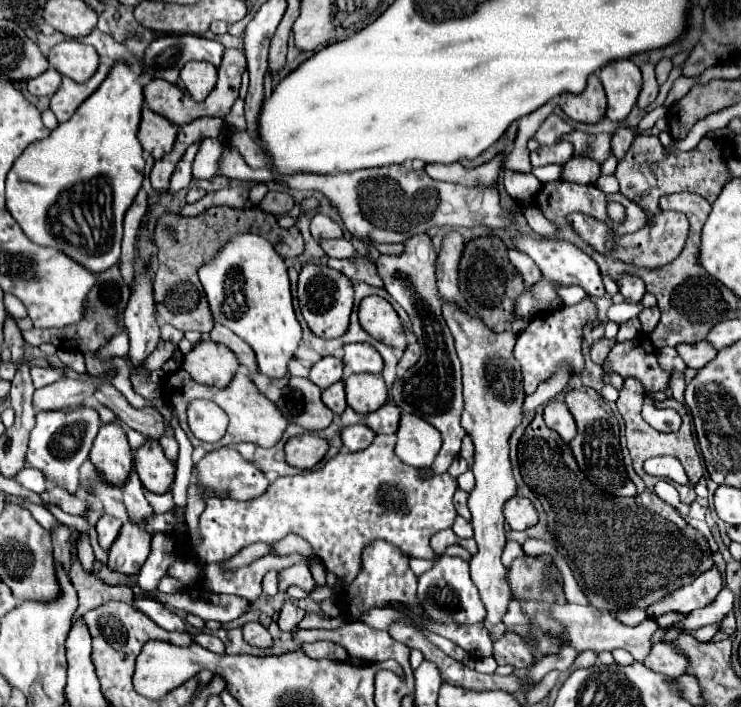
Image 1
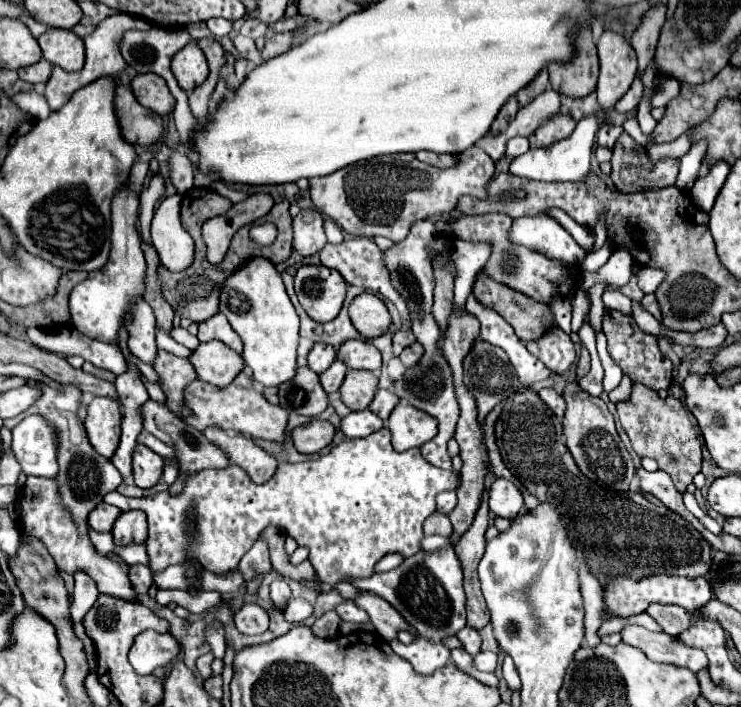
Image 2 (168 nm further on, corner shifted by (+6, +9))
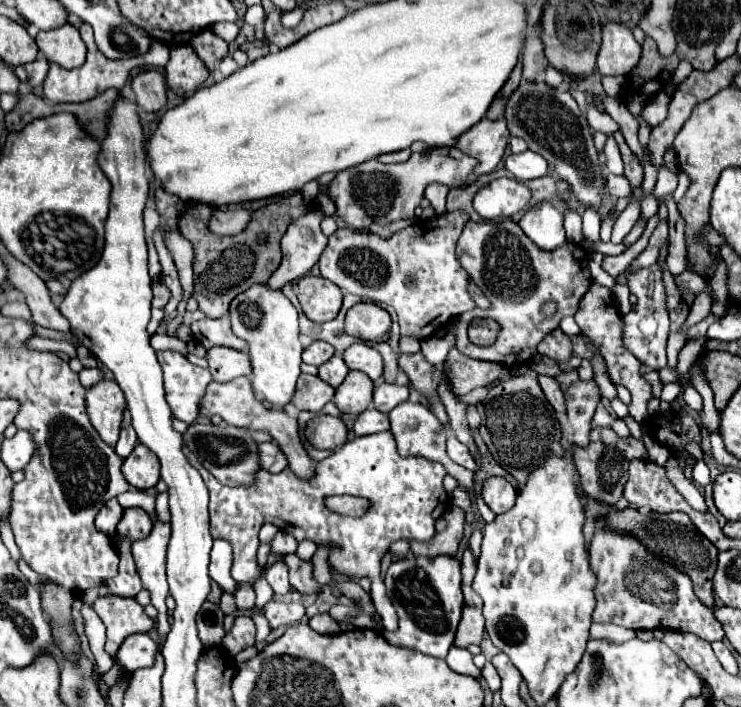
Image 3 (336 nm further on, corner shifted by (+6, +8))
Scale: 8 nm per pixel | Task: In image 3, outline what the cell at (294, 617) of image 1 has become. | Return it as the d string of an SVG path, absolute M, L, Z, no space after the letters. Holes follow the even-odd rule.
M274 563L274 565L270 565L266 571L264 571L264 575L266 575L266 581L270 583L270 587L274 589L274 593L276 595L286 595L288 591L290 591L290 581L288 581L288 569L286 569L286 565L284 563Z

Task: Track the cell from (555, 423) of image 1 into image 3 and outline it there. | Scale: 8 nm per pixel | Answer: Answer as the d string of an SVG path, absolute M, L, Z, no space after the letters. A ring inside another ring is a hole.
M540 375L540 387L546 395L546 399L550 401L550 405L558 411L558 413L566 413L566 403L564 403L564 393L560 389L560 385L556 383L554 377L546 377L546 375Z

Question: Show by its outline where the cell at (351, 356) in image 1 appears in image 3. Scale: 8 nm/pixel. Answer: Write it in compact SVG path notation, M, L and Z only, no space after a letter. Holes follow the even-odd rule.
M366 343L350 345L350 349L344 351L344 361L346 361L348 369L362 371L372 381L376 381L382 375L382 357L374 347L370 347Z

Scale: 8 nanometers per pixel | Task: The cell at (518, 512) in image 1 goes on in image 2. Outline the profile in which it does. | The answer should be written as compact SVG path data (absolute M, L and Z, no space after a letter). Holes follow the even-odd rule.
M496 478L490 484L488 506L496 516L514 518L520 514L520 510L524 506L524 498L522 498L522 492L510 480Z

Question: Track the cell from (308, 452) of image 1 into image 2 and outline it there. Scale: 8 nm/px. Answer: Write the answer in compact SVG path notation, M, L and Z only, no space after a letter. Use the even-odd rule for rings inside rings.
M314 418L312 422L294 428L292 440L294 440L294 446L298 448L298 452L316 454L332 442L334 434L336 434L336 430L330 422Z

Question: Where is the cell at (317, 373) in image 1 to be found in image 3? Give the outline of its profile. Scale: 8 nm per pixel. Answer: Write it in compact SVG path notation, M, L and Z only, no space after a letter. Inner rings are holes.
M314 341L308 349L304 349L304 363L316 365L320 367L322 363L326 363L330 357L334 355L334 347L326 345L326 341Z

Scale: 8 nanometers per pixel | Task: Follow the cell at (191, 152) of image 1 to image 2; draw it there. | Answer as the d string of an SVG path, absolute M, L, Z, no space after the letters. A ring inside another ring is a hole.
M152 176L150 186L140 196L140 232L142 232L144 244L152 244L150 242L150 222L154 216L154 204L160 196L164 196L164 180L160 176Z

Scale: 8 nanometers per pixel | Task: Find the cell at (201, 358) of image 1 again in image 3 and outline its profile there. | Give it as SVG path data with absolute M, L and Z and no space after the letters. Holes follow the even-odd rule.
M212 347L206 353L208 369L216 383L228 383L240 375L250 375L250 359L244 351L236 351L230 347Z

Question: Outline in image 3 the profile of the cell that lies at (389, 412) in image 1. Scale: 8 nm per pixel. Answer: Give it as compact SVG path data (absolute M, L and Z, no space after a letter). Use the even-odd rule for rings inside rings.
M382 383L374 389L374 407L382 413L390 413L396 405L408 399L408 389L392 383Z

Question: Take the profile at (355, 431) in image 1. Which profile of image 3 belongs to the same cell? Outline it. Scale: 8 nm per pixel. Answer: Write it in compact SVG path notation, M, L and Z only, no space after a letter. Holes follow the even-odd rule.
M374 407L366 409L364 413L360 413L358 419L354 421L354 433L356 435L372 435L372 433L388 431L388 429L390 429L388 415L378 413Z

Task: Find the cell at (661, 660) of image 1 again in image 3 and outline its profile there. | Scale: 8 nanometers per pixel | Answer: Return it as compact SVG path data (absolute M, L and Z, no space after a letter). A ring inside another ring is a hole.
M606 529L596 531L590 543L590 569L598 579L594 587L594 623L614 623L628 629L680 629L708 643L724 639L724 629L712 609L694 595L690 577L650 557L634 537Z

